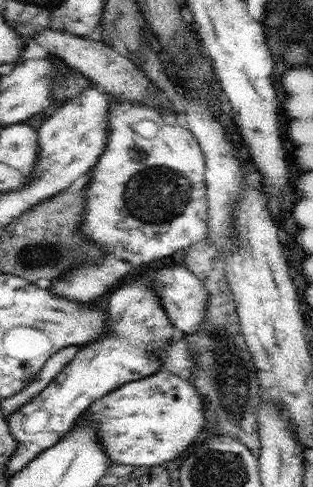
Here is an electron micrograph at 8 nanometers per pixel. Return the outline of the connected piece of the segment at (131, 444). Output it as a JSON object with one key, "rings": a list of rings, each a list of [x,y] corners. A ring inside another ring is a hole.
{"rings":[[[159,369],[141,381],[111,391],[89,407],[99,421],[99,435],[111,461],[153,467],[173,461],[195,443],[205,429],[205,405],[197,389],[183,379],[182,375]]]}

